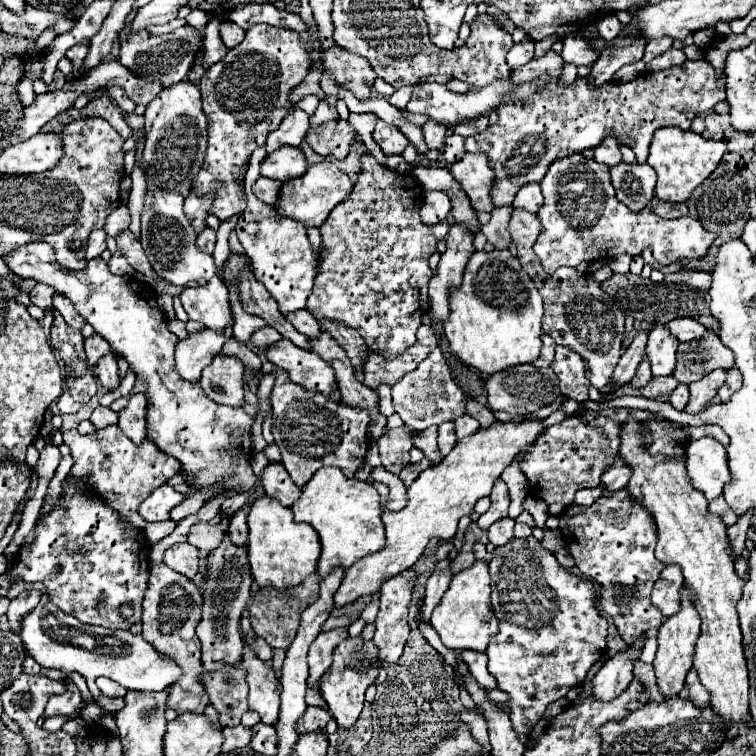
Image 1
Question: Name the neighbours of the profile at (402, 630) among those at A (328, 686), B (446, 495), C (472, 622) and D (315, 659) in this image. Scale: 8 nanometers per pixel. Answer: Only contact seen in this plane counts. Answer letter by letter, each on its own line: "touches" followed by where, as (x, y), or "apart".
A: touches (375, 648)
B: touches (391, 578)
C: apart
D: apart

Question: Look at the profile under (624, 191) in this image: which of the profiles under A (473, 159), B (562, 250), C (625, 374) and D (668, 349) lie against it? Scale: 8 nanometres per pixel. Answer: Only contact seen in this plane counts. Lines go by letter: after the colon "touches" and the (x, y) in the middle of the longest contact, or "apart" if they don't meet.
A: apart
B: touches (617, 197)
C: apart
D: apart

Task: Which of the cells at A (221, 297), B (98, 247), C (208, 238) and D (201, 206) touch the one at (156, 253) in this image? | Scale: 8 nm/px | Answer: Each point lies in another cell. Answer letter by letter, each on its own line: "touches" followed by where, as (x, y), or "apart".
A: touches (200, 282)
B: apart
C: touches (199, 247)
D: touches (188, 218)

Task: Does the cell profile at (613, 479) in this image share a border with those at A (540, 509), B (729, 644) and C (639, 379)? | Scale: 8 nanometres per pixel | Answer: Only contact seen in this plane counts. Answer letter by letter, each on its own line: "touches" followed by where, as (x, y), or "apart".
A: apart
B: touches (629, 466)
C: apart

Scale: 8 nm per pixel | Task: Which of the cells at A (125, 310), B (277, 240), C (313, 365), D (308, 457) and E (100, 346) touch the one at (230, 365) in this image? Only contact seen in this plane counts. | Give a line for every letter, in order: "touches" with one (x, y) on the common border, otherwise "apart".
A: touches (215, 400)
B: apart
C: apart
D: apart
E: apart

